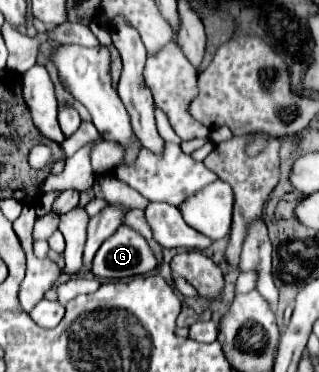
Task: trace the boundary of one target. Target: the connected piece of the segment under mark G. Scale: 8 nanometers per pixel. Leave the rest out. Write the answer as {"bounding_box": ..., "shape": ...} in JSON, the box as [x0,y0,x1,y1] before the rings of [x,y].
{"bounding_box":[92,225,156,279],"shape":[[[124,225],[102,243],[92,262],[92,272],[102,279],[144,275],[154,267],[156,257],[146,239]]]}

